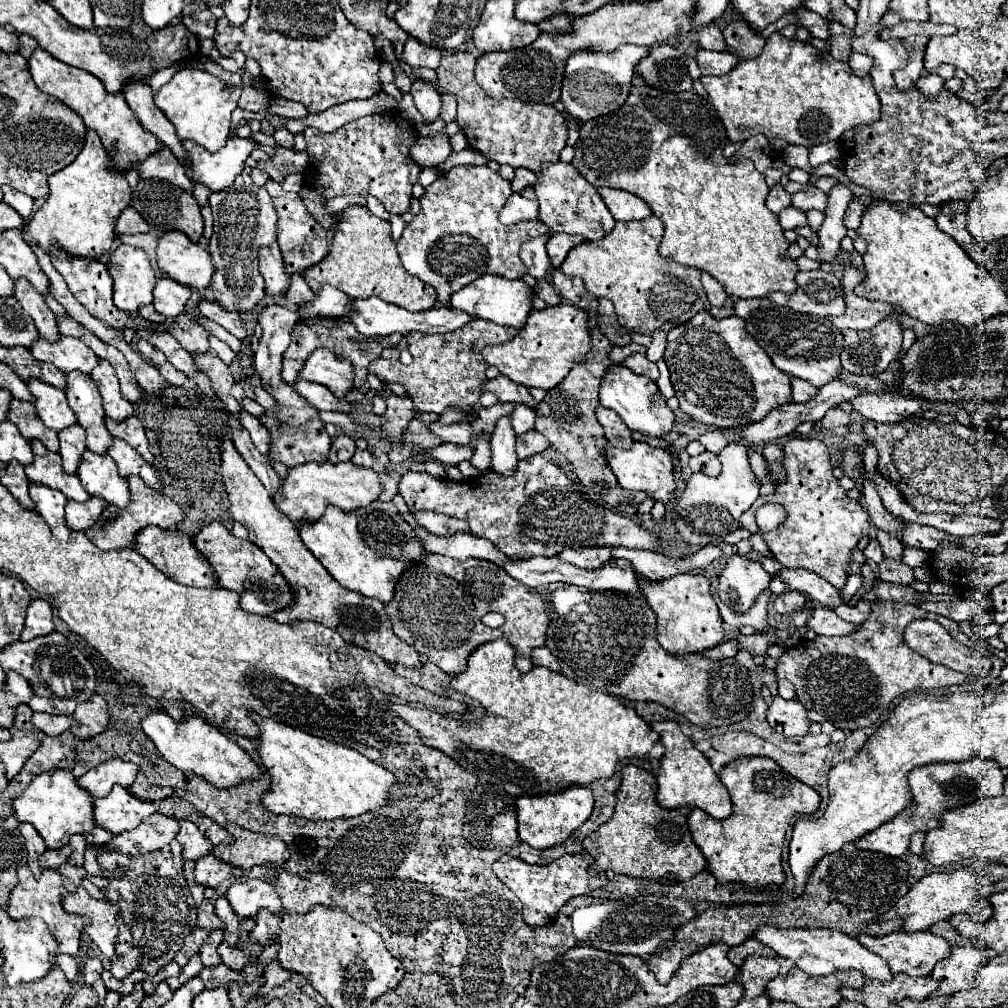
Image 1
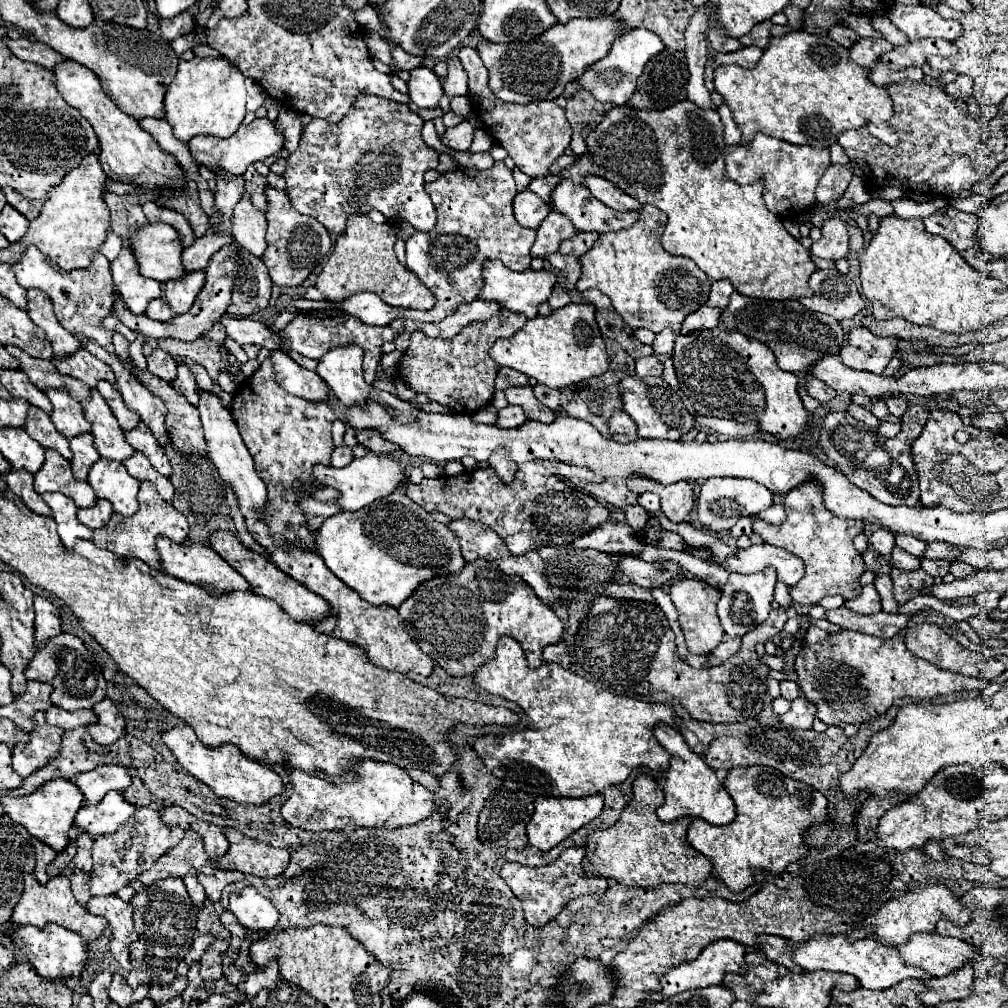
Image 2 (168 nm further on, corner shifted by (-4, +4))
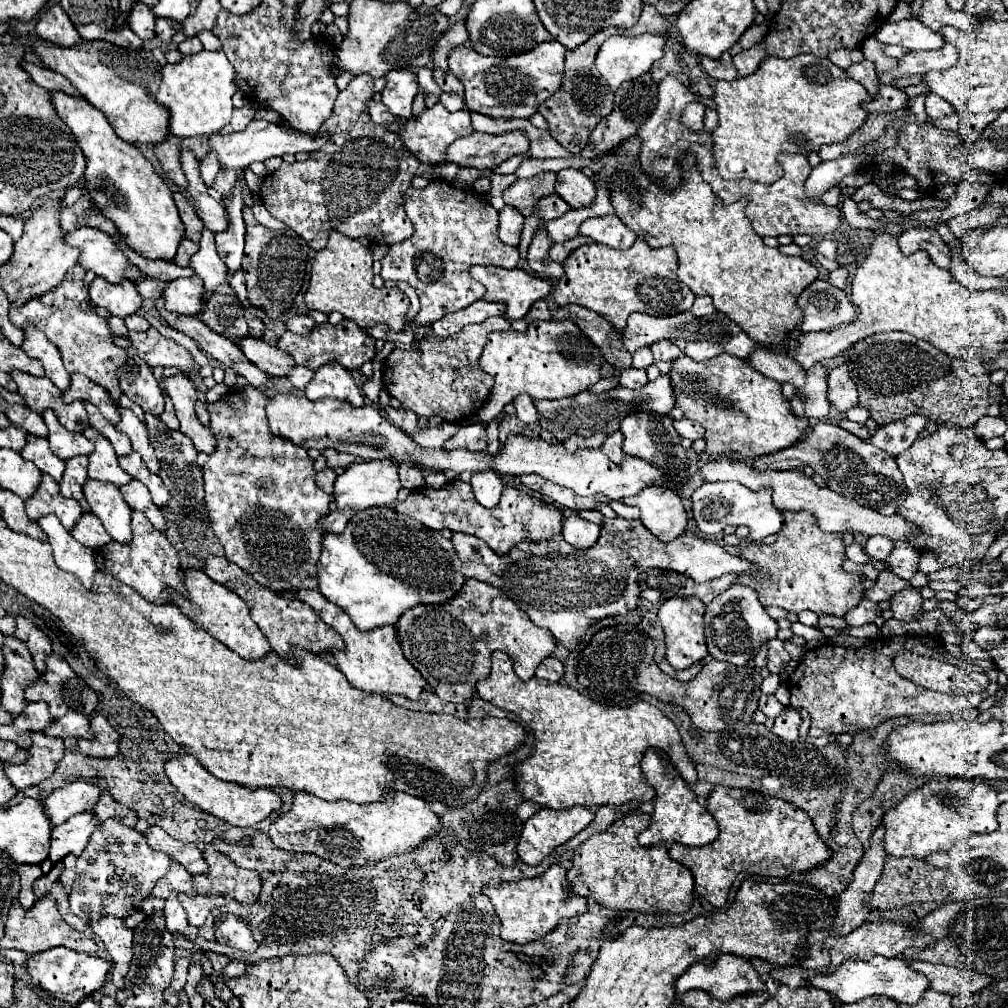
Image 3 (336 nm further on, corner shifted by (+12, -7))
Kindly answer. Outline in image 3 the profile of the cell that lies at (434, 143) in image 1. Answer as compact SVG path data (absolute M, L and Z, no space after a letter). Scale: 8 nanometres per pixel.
M508 131L502 135L472 133L468 137L456 139L448 147L448 161L460 167L494 169L512 155L528 153L530 141L524 131Z

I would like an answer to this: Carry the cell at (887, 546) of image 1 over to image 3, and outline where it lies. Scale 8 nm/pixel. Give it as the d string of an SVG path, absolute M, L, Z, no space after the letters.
M884 569L880 575L878 575L878 581L874 583L872 589L865 591L864 598L870 601L890 601L898 591L902 591L904 587L908 587L908 581L896 577L890 569Z

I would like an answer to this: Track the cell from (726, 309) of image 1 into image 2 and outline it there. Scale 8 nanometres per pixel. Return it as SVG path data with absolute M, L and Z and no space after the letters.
M700 306L696 312L692 312L692 316L686 316L680 332L688 334L694 330L702 330L702 328L716 328L720 324L720 312L722 312L722 308Z

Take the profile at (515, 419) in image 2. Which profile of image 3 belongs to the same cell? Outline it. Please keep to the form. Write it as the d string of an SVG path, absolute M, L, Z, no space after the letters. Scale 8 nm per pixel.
M466 425L460 427L456 435L452 435L442 449L468 449L468 451L484 451L486 449L486 427L484 425Z

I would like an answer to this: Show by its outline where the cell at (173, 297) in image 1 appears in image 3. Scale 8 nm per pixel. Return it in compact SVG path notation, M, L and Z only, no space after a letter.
M188 277L188 279L176 279L170 281L164 289L164 301L166 309L180 315L198 315L204 305L204 285L200 283L200 277Z

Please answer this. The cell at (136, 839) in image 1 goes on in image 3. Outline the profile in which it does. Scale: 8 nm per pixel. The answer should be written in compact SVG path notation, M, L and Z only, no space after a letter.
M108 819L96 827L76 863L76 881L70 891L70 909L84 921L116 915L120 919L138 911L138 903L152 895L158 879L168 873L170 857L148 847L142 833Z

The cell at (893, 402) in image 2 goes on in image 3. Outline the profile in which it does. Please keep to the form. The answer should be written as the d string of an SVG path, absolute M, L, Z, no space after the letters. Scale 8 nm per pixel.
M876 333L854 343L848 349L848 369L858 387L860 405L870 411L870 417L880 427L910 415L924 415L934 423L954 423L972 429L984 415L984 411L974 411L978 409L974 403L990 405L990 377L980 359L972 363L950 357L910 333Z

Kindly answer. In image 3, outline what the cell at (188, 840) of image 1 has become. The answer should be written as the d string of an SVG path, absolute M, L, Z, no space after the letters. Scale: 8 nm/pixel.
M172 861L170 871L164 879L160 879L160 883L156 883L152 895L160 897L160 899L168 899L172 893L184 893L188 897L196 895L196 889L192 885L192 875L176 861Z

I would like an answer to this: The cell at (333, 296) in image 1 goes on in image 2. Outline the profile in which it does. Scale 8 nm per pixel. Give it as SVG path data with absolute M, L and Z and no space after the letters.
M494 162L488 170L456 168L442 174L436 182L426 184L426 192L434 202L438 222L430 232L418 232L406 240L406 264L416 276L440 276L440 286L432 286L436 306L425 311L388 306L382 300L376 300L376 296L360 292L338 302L340 310L372 326L386 326L402 316L422 322L438 322L444 316L454 314L460 304L476 300L484 260L500 260L517 272L530 268L530 248L536 232L520 226L512 214L512 198L517 189L512 170L508 170L504 162Z

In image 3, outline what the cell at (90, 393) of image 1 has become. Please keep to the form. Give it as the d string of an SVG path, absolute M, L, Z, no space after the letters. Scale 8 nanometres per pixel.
M88 427L84 431L84 437L88 437L96 445L94 453L90 455L90 467L88 467L90 479L114 483L118 487L132 481L132 477L128 473L124 473L124 469L118 465L118 457L112 451L112 445L108 443L108 439L104 439L104 435L100 435L96 429Z

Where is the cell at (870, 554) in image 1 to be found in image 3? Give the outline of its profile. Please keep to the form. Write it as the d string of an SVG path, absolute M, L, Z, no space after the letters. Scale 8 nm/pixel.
M874 535L872 539L868 539L868 543L864 545L864 551L876 559L876 561L886 561L886 557L890 555L890 551L894 549L892 539L884 539L884 535Z

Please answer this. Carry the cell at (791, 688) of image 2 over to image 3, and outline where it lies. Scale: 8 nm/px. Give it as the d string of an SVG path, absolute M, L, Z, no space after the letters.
M762 695L758 709L760 709L766 717L770 717L770 719L776 719L776 717L784 711L784 707L778 703L778 699L776 699L774 695Z

